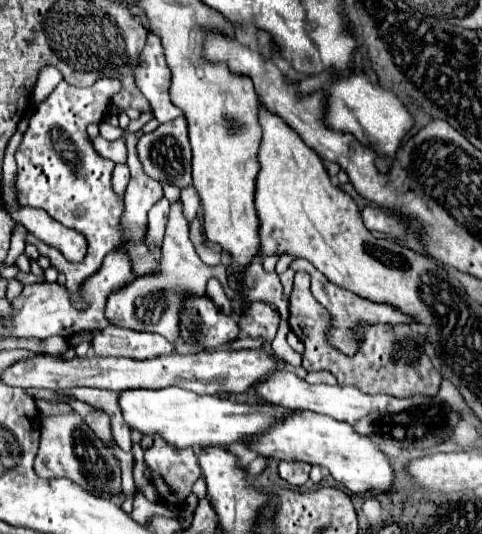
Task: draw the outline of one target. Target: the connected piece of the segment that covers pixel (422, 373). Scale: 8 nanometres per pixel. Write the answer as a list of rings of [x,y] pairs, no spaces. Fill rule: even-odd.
[[[299,270],[295,274],[293,290],[289,296],[289,326],[291,332],[305,344],[303,352],[303,368],[307,372],[317,370],[329,370],[339,386],[355,386],[365,394],[391,394],[397,398],[409,398],[415,394],[423,396],[435,396],[439,392],[443,376],[439,370],[431,364],[425,342],[427,342],[427,328],[421,324],[407,326],[407,324],[377,324],[371,328],[365,328],[365,340],[363,348],[355,356],[343,356],[341,352],[335,352],[327,344],[325,332],[329,324],[329,314],[325,308],[311,296],[309,290],[309,276],[307,272]]]

